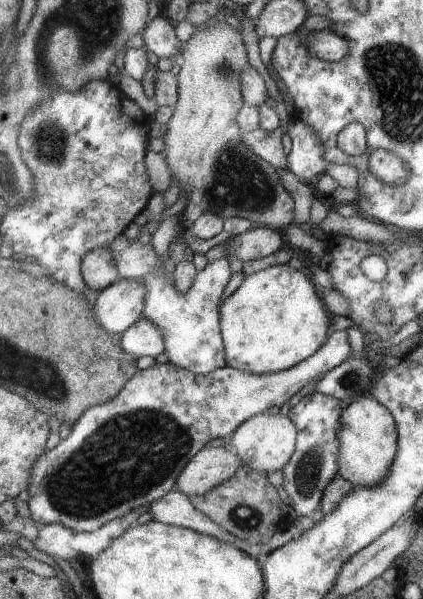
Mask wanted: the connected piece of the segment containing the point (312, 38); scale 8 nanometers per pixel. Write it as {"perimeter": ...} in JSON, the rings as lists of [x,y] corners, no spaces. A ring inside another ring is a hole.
{"perimeter":[[[322,30],[302,35],[302,44],[306,44],[308,52],[320,60],[338,62],[350,54],[350,42],[336,31]]]}

